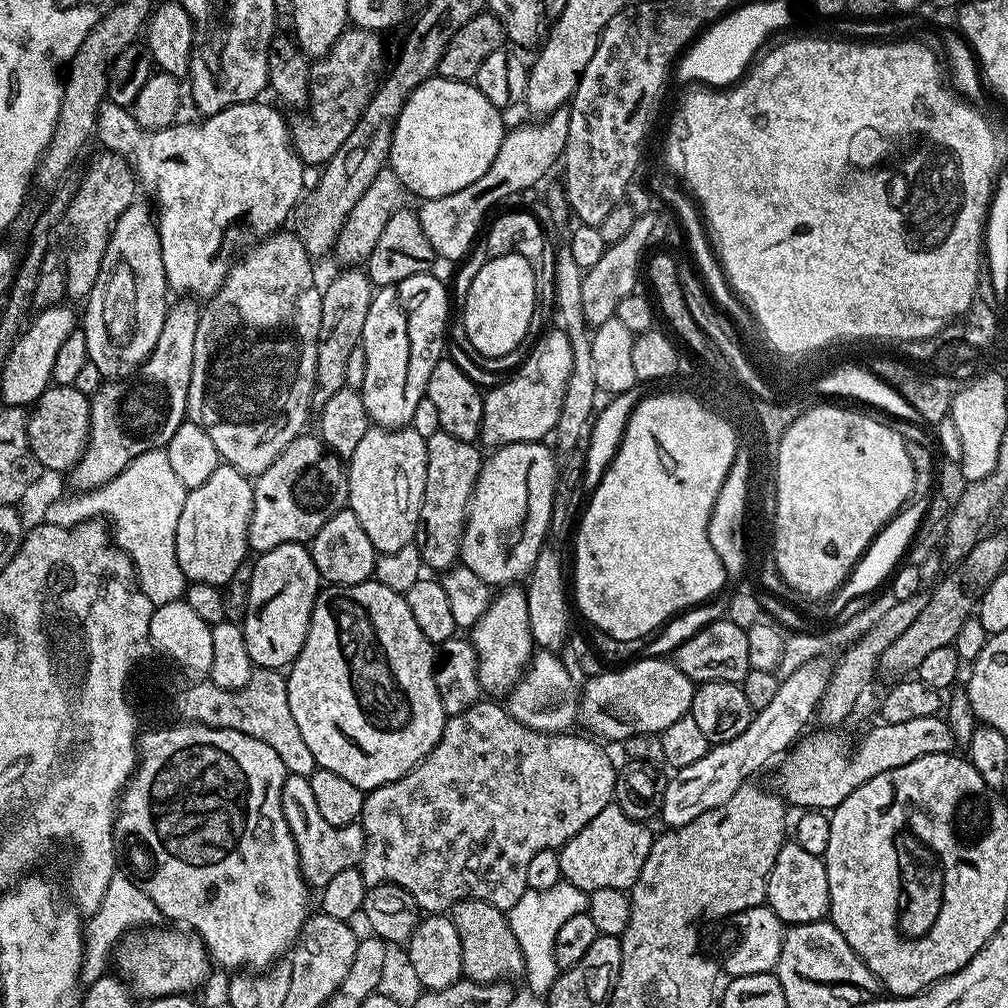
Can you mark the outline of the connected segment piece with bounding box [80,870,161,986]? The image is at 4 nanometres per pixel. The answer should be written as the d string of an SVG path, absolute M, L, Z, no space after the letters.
M117 870L110 878L110 886L106 886L106 895L102 897L102 906L87 917L84 924L84 957L80 967L80 983L87 986L98 982L110 968L110 961L121 940L133 930L143 930L155 925L161 919L158 906L150 902L143 887L135 884L123 871Z

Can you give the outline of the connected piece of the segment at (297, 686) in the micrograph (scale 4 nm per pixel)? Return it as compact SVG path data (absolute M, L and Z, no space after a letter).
M374 578L355 584L354 586L321 587L310 614L310 626L306 634L306 642L298 654L296 661L287 669L288 697L290 698L290 714L294 714L294 722L298 722L298 731L302 733L302 742L310 746L310 754L314 754L317 768L325 768L338 778L346 778L354 786L358 786L366 794L378 786L386 786L398 778L402 778L415 764L442 738L444 721L446 719L442 710L442 698L438 698L436 689L436 658L437 649L424 637L422 630L418 630L418 622L414 622L414 614L410 614L407 599L401 593L390 590L390 586L382 586Z

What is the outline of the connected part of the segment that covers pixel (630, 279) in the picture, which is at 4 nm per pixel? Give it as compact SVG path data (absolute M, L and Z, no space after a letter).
M655 215L637 216L634 226L630 226L630 234L622 238L622 242L609 244L608 249L602 254L600 261L592 268L587 269L581 278L582 310L589 325L595 326L606 322L618 310L618 302L632 292L637 291L636 271L642 268L640 255L648 248L652 235L656 232Z

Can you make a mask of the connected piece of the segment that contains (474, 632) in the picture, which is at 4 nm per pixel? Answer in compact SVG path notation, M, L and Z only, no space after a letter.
M520 586L501 587L489 601L488 609L482 614L482 618L478 618L478 622L470 629L470 639L478 658L478 682L481 693L492 698L507 697L534 655L525 589Z

